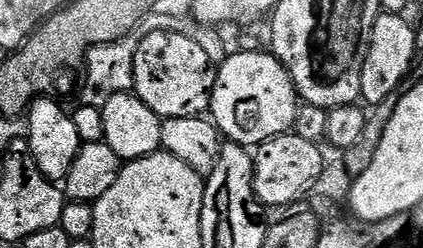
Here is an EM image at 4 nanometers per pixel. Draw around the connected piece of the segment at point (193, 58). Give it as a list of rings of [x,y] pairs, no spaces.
[[[158,31],[145,37],[136,49],[132,91],[161,120],[205,116],[210,110],[215,74],[216,66],[195,41],[180,33]]]

